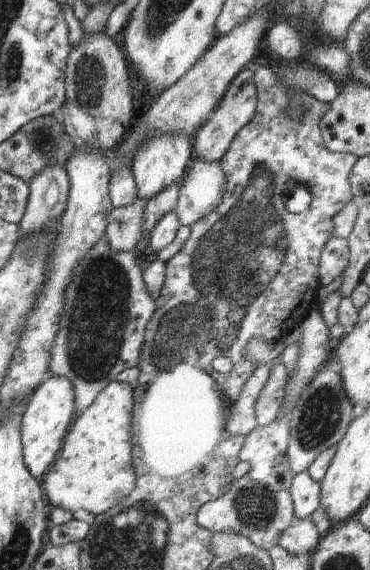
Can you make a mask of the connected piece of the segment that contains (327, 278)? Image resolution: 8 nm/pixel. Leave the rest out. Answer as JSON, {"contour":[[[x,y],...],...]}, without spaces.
{"contour":[[[332,236],[319,261],[319,282],[321,285],[331,284],[333,280],[342,275],[349,264],[349,246],[347,240]]]}

